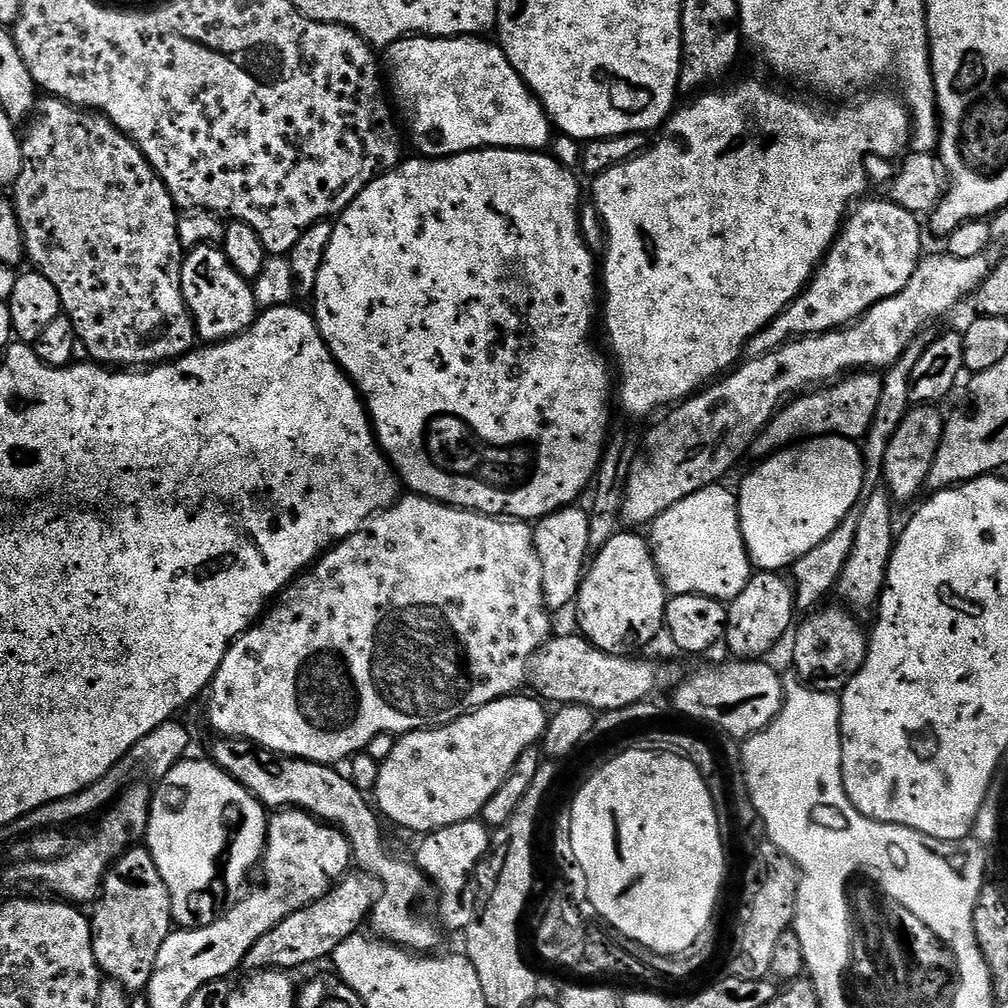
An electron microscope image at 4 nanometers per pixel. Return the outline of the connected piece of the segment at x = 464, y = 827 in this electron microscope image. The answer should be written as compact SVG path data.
M473 818L427 833L421 839L424 841L421 842L416 856L414 855L414 863L428 877L438 893L438 912L445 929L467 930L470 922L478 915L476 896L468 887L472 884L472 875L475 874L480 859L488 852L488 832L489 825Z

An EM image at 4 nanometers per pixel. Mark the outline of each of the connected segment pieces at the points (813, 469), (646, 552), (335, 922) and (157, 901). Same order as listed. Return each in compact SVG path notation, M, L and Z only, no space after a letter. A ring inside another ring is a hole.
M818 436L797 442L761 459L760 464L738 487L740 529L748 556L757 569L780 572L791 569L818 542L830 538L836 527L861 503L864 483L864 454L861 445L844 436Z
M620 530L602 546L594 564L585 571L584 581L580 584L574 605L576 620L580 623L579 635L596 648L615 656L639 653L636 652L639 648L646 647L659 632L661 635L665 631L664 611L670 599L669 593L664 591L664 583L652 557L649 541L645 537L643 540L642 537L635 536L632 532L635 531Z
M363 874L345 875L336 881L324 896L282 918L278 926L274 926L250 950L243 960L243 967L248 972L260 972L263 968L279 968L281 970L301 970L307 964L319 965L320 960L327 961L332 951L346 938L357 935L361 931L360 923L369 919L373 906L376 905L378 885L371 876Z
M129 847L112 861L95 905L96 913L90 916L94 958L101 973L107 979L117 980L129 994L147 989L158 950L162 950L162 942L174 931L170 890L166 890L166 882L162 882L147 847L136 847Z

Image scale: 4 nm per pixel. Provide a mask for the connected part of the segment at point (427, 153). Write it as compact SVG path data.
M406 36L402 40L395 40L387 45L388 64L386 60L386 76L392 79L392 92L396 95L394 104L397 109L404 111L404 116L408 119L408 128L412 131L412 140L416 143L416 148L421 157L439 158L441 156L456 156L460 152L475 152L477 148L518 148L521 150L544 150L551 145L554 139L554 125L547 112L544 111L536 95L526 86L526 82L510 66L506 54L501 50L499 43L488 41L488 38L480 36Z

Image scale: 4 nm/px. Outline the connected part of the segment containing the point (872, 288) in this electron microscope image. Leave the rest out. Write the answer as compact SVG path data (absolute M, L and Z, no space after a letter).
M890 198L868 199L861 199L847 213L836 233L836 240L819 268L813 271L812 281L800 297L746 345L749 357L764 356L802 336L817 336L819 332L843 328L860 319L878 302L897 296L906 282L914 278L914 270L920 265L925 251L924 236L920 233L921 217L898 206Z

